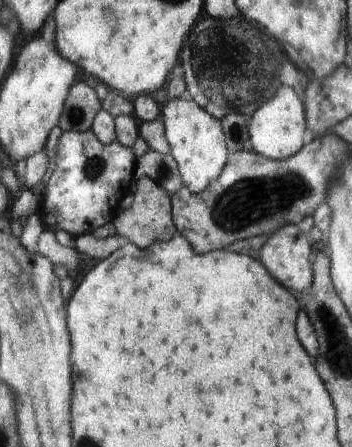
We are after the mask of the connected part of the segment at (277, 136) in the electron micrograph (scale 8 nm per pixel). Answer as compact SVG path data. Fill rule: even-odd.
M283 85L278 88L279 92L269 102L259 107L251 115L248 123L252 150L270 159L289 159L302 150L303 132L305 132L305 115L303 104L293 87Z

